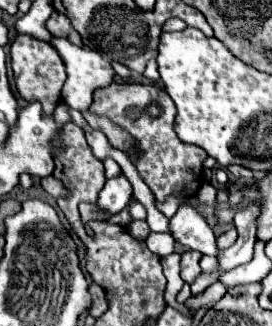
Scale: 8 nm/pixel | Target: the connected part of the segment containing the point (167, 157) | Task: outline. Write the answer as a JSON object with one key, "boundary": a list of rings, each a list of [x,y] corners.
{"boundary":[[[113,82],[107,88],[99,88],[93,94],[93,104],[89,106],[97,116],[111,116],[119,128],[131,134],[135,140],[135,148],[139,148],[139,160],[133,156],[129,160],[137,168],[143,182],[151,188],[157,202],[167,200],[167,196],[183,196],[191,198],[197,194],[201,186],[201,172],[207,154],[203,148],[195,144],[183,144],[179,136],[175,136],[173,120],[175,120],[175,102],[169,98],[165,90],[155,84],[129,84],[129,82]]]}

